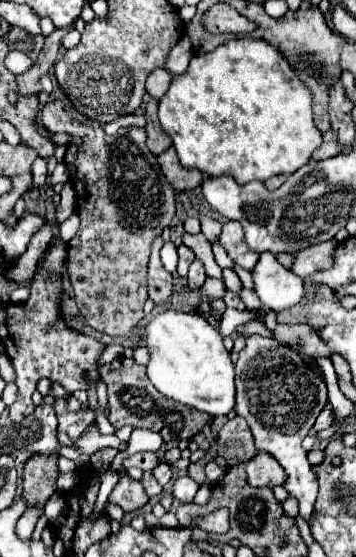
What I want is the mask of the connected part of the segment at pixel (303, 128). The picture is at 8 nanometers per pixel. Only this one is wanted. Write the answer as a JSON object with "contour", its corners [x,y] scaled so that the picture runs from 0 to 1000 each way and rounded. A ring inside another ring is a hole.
{"contour":[[[699,66],[694,70],[649,70],[632,81],[615,81],[604,92],[542,99],[525,127],[508,131],[508,135],[492,135],[480,142],[469,167],[447,178],[447,217],[452,217],[452,232],[480,246],[486,264],[503,278],[503,289],[520,303],[559,303],[576,318],[649,314],[671,329],[699,329],[699,325],[716,325],[716,321],[744,325],[761,314],[784,314],[784,311],[812,314],[812,311],[834,307],[846,296],[857,296],[874,285],[874,275],[902,260],[902,239],[890,235],[890,228],[879,221],[879,206],[874,206],[868,160],[857,153],[846,153],[829,127],[812,120],[812,113],[795,106],[795,99],[767,81],[750,81],[733,70],[699,70]]]}

